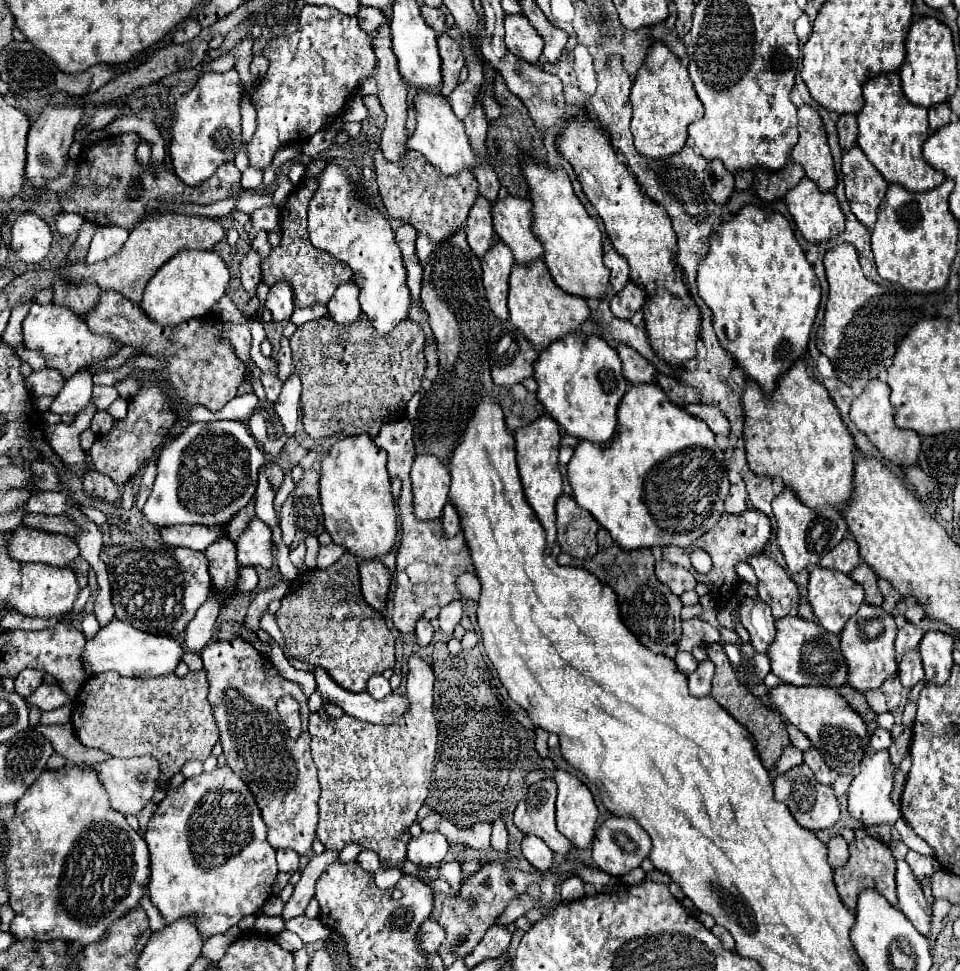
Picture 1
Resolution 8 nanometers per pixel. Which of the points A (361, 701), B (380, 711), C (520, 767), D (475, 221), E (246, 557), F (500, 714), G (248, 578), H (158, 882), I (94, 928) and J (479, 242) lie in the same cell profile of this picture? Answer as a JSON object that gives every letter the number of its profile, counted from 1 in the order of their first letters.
{"A":1,"B":1,"C":2,"D":3,"E":4,"F":2,"G":5,"H":6,"I":7,"J":3}

